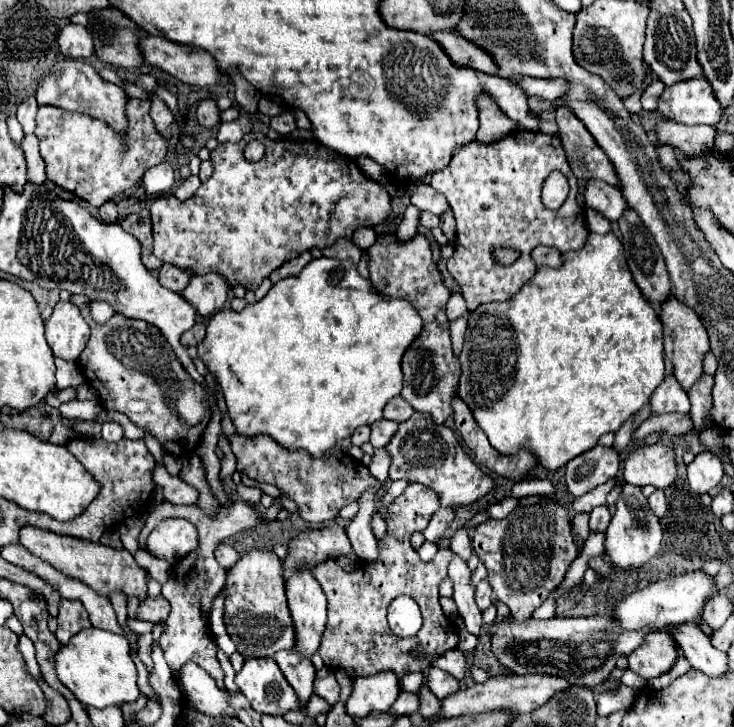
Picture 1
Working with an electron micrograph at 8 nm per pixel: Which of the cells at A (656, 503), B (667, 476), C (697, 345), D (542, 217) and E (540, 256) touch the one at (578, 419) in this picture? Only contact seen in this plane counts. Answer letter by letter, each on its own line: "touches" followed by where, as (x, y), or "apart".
A: apart
B: apart
C: touches (662, 334)
D: touches (506, 299)
E: touches (557, 266)

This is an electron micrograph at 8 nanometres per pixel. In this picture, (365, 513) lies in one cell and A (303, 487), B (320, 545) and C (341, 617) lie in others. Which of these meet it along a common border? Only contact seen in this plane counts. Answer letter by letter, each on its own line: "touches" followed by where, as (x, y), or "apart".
A: touches (366, 489)
B: touches (348, 538)
C: touches (377, 554)

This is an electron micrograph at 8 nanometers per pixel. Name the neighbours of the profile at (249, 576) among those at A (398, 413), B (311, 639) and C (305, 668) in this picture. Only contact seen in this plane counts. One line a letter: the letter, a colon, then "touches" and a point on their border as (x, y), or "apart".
A: apart
B: touches (289, 614)
C: touches (283, 650)

